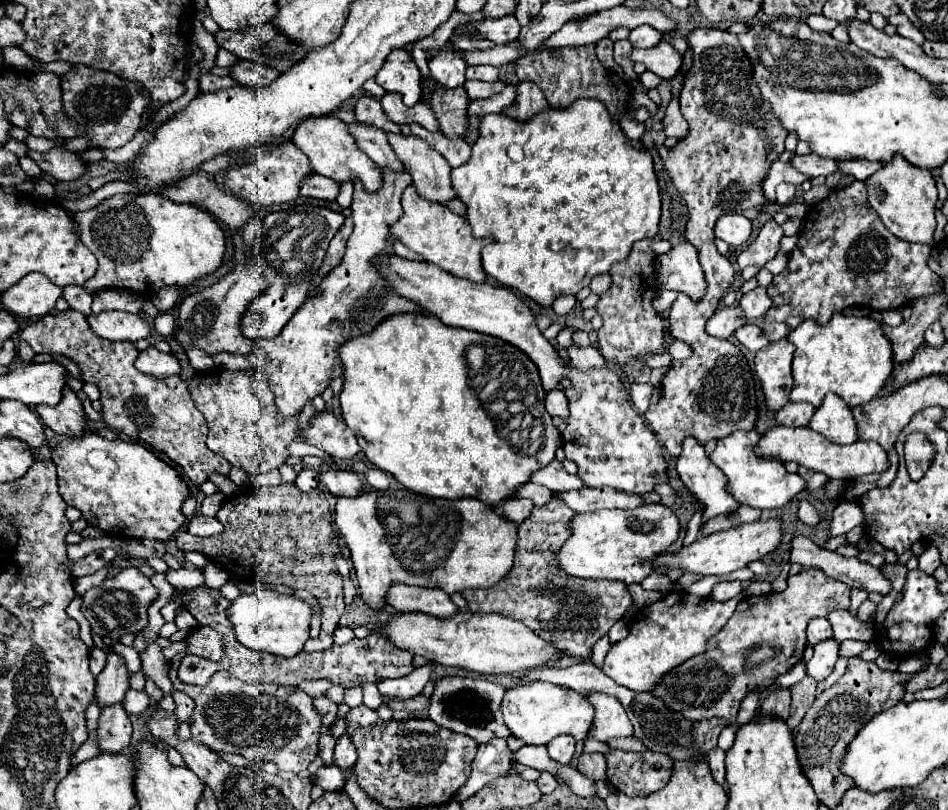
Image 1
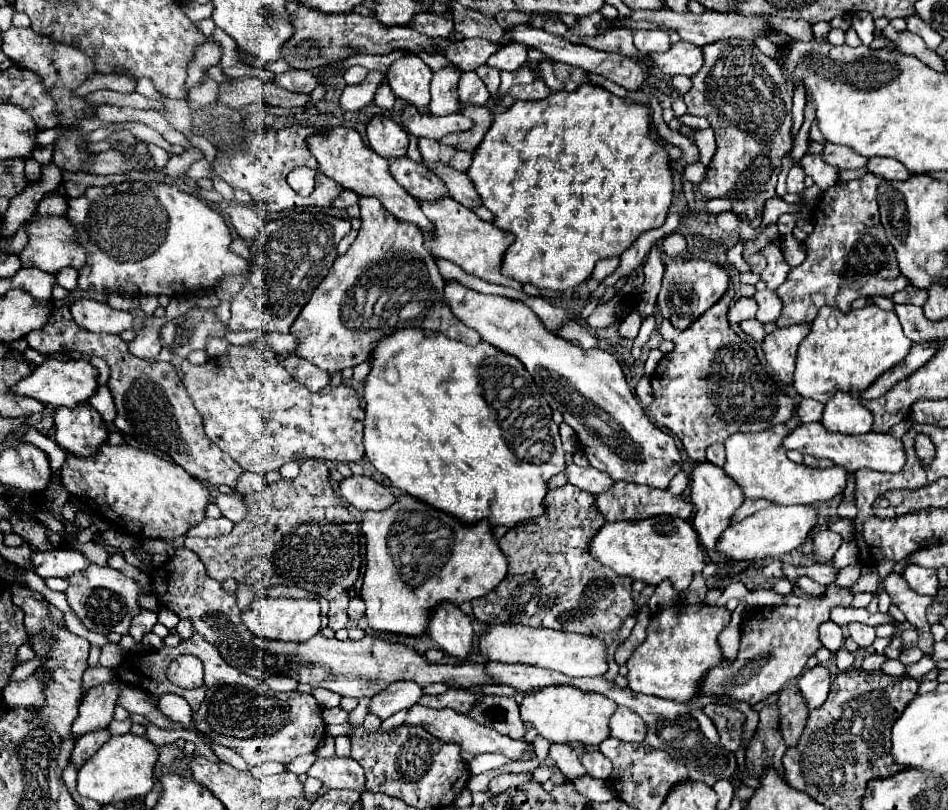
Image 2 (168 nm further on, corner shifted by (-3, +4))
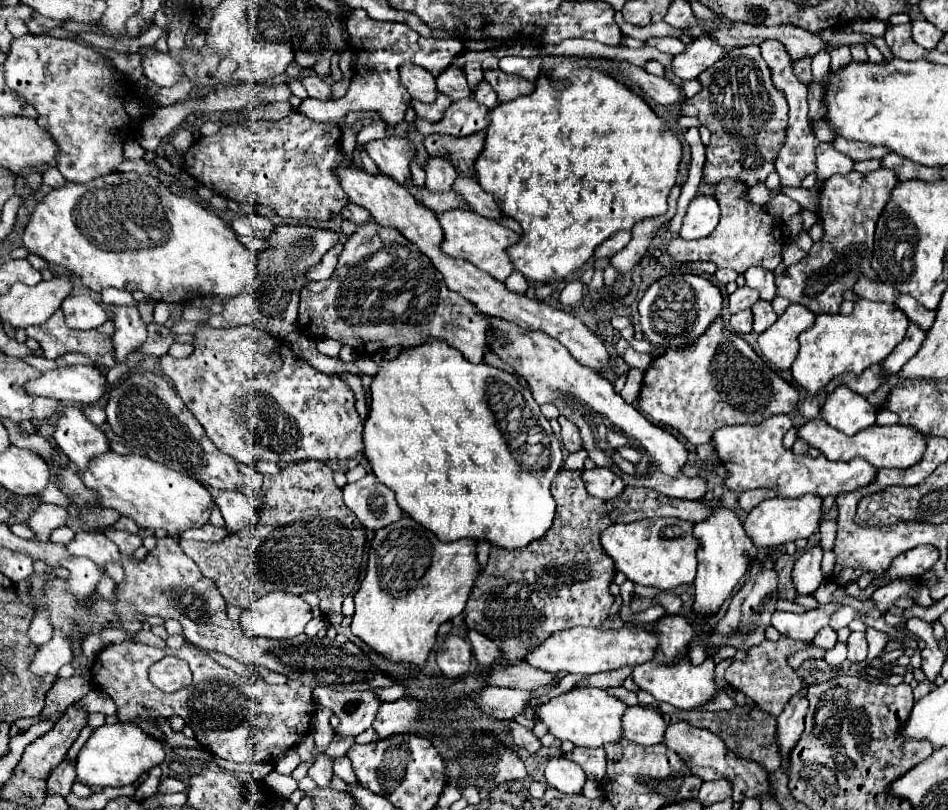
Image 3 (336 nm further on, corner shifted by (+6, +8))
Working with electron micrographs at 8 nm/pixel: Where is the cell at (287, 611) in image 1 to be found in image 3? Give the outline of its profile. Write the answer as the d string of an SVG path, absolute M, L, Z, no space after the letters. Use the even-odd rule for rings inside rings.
M269 592L257 602L253 602L249 608L241 614L241 626L251 638L273 638L273 640L287 640L303 632L305 624L311 620L311 606L303 602L299 596L287 594L287 592Z

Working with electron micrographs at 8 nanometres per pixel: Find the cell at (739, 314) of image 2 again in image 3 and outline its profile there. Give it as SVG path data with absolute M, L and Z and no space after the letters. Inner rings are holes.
M749 286L737 288L733 294L729 294L729 312L735 314L735 312L741 312L745 308L751 308L757 298L759 298L757 290L753 290Z

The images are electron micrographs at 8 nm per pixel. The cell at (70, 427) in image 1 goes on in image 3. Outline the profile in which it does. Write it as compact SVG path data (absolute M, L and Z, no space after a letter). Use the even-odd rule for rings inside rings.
M67 406L57 418L55 434L57 446L67 454L67 458L79 466L87 468L89 460L109 450L109 440L99 426L87 420L83 410L77 406Z

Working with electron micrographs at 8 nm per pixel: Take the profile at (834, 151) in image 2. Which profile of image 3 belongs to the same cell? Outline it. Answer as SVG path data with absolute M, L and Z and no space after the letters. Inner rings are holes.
M835 138L831 144L833 144L835 150L843 152L845 156L849 156L853 162L871 160L871 158L883 158L885 152L889 152L889 150L885 150L881 146L869 146L865 142L849 142L845 138Z

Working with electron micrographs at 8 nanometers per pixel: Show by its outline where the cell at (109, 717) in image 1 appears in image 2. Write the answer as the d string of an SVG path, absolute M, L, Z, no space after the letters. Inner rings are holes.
M96 730L94 734L84 734L82 738L78 738L74 750L72 750L72 756L70 756L70 764L80 770L80 766L102 746L106 744L110 738L110 732L108 730Z

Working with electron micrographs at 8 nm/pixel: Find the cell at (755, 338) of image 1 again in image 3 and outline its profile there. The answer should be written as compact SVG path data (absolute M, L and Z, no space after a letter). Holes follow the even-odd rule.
M743 310L743 312L733 314L729 322L731 322L731 328L733 328L735 332L747 334L747 332L751 332L751 318L753 318L751 310Z

